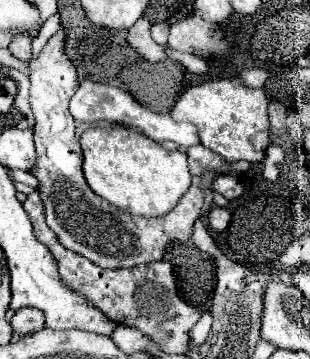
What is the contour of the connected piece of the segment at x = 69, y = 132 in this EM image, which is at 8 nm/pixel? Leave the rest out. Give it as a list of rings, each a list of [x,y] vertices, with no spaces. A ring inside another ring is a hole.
[[[60,28],[44,46],[38,60],[30,62],[30,104],[34,112],[34,142],[36,168],[30,170],[38,178],[38,192],[44,204],[46,224],[54,230],[60,244],[96,266],[102,268],[132,268],[162,260],[164,248],[171,241],[187,243],[192,227],[200,214],[203,190],[192,185],[178,204],[160,218],[142,218],[118,210],[96,196],[82,176],[82,150],[74,138],[74,120],[68,112],[68,102],[76,92],[76,68],[64,56],[64,30]],[[164,232],[166,236],[164,236]]]

